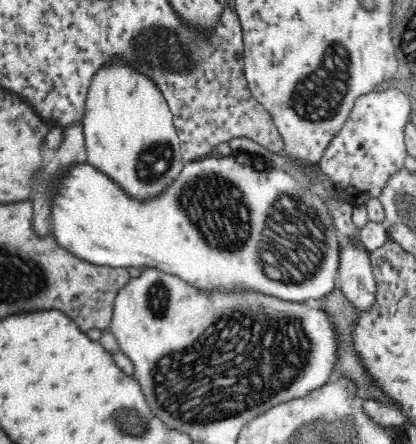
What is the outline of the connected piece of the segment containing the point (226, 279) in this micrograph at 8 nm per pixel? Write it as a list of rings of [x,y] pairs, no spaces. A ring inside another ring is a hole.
[[[238,154],[238,158],[204,158],[200,162],[188,162],[184,164],[180,175],[163,191],[156,196],[132,196],[124,187],[107,173],[91,166],[90,164],[80,164],[74,166],[64,180],[59,195],[55,198],[54,221],[52,224],[53,233],[57,236],[59,243],[73,252],[78,258],[86,260],[92,264],[110,268],[125,268],[140,270],[156,269],[161,273],[182,278],[186,284],[192,288],[198,288],[202,292],[256,292],[264,296],[272,296],[278,300],[286,302],[306,302],[306,300],[321,300],[336,289],[336,279],[339,276],[342,254],[342,242],[338,234],[338,227],[334,221],[327,201],[319,189],[316,192],[310,190],[310,186],[300,184],[291,172],[278,170],[271,163],[266,163],[260,158],[250,154]],[[268,268],[280,268],[282,276],[280,280],[272,280],[268,276]]]

